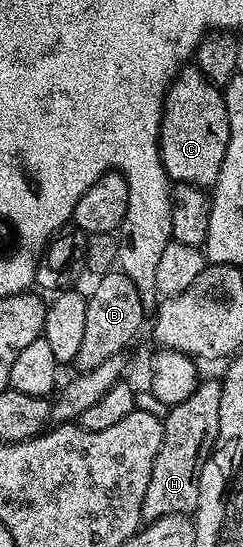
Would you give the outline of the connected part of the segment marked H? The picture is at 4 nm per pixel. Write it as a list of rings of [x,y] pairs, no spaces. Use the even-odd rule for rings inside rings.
[[[217,378],[199,382],[198,387],[184,401],[173,404],[162,424],[162,444],[156,453],[156,465],[152,465],[152,477],[144,493],[142,506],[143,520],[153,521],[165,515],[190,515],[197,511],[200,501],[200,473],[211,462],[212,452],[218,441],[218,422],[220,421],[221,382]]]

